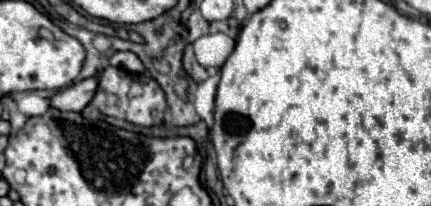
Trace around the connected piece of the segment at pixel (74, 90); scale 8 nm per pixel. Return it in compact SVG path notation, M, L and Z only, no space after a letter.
M88 77L70 87L64 87L50 97L50 107L64 112L81 112L92 99L96 87L98 85L96 85L94 77Z

